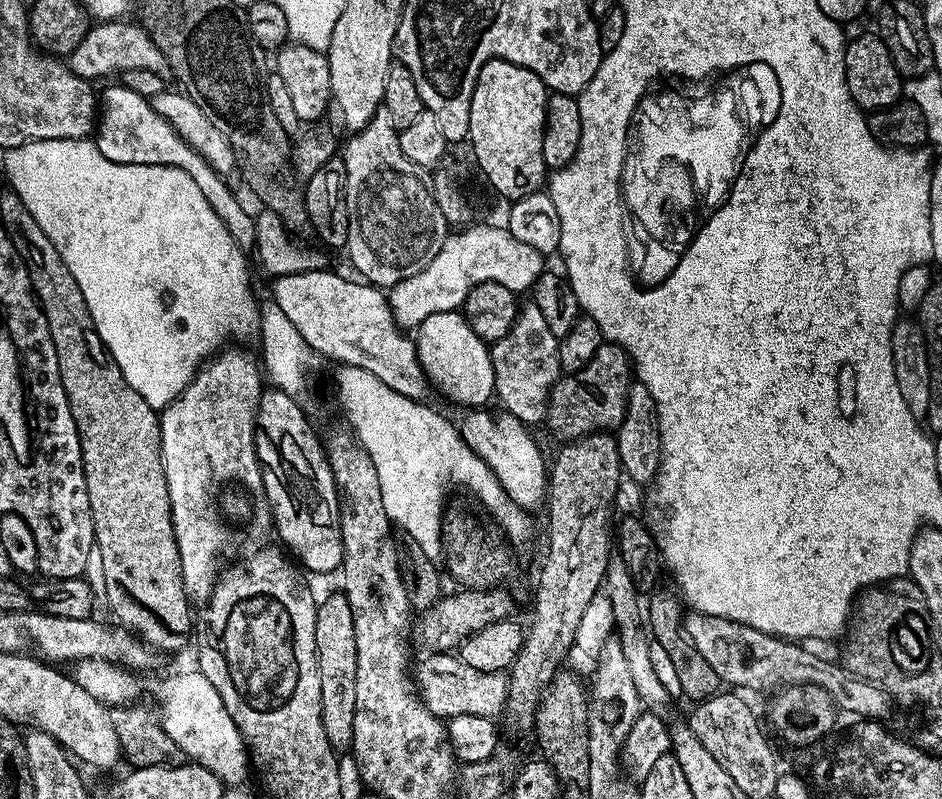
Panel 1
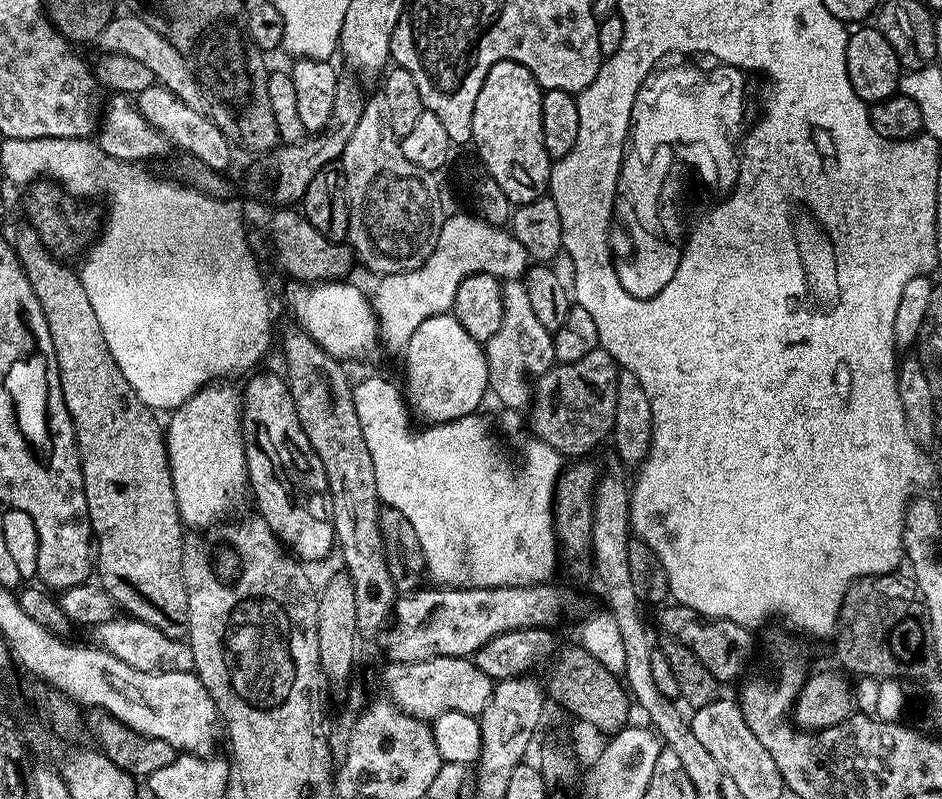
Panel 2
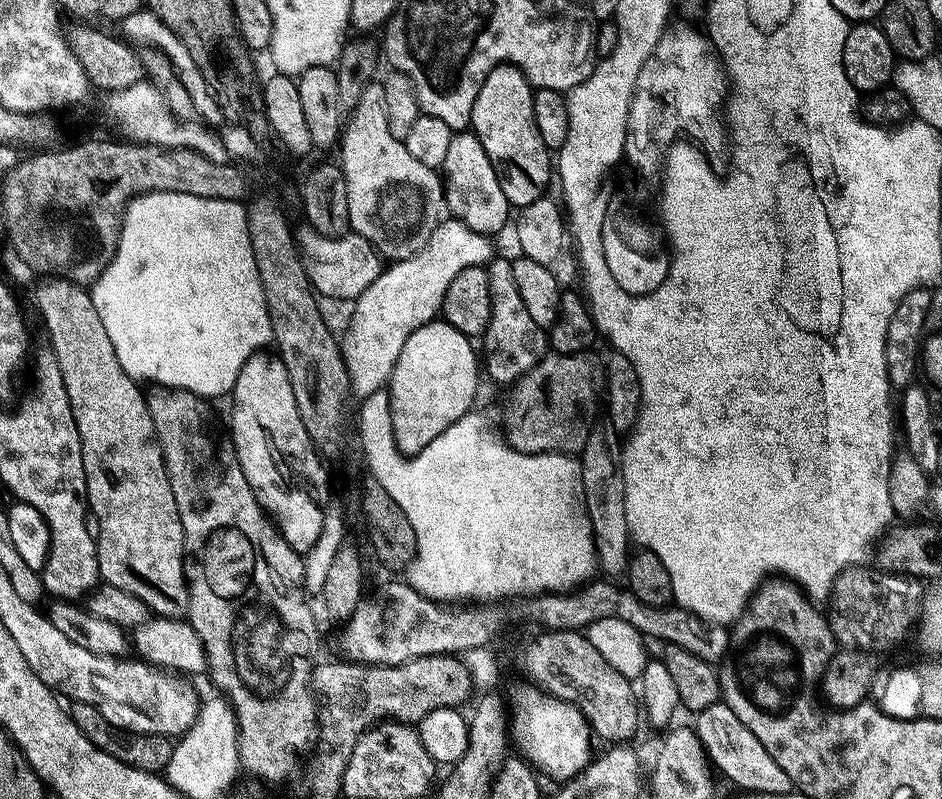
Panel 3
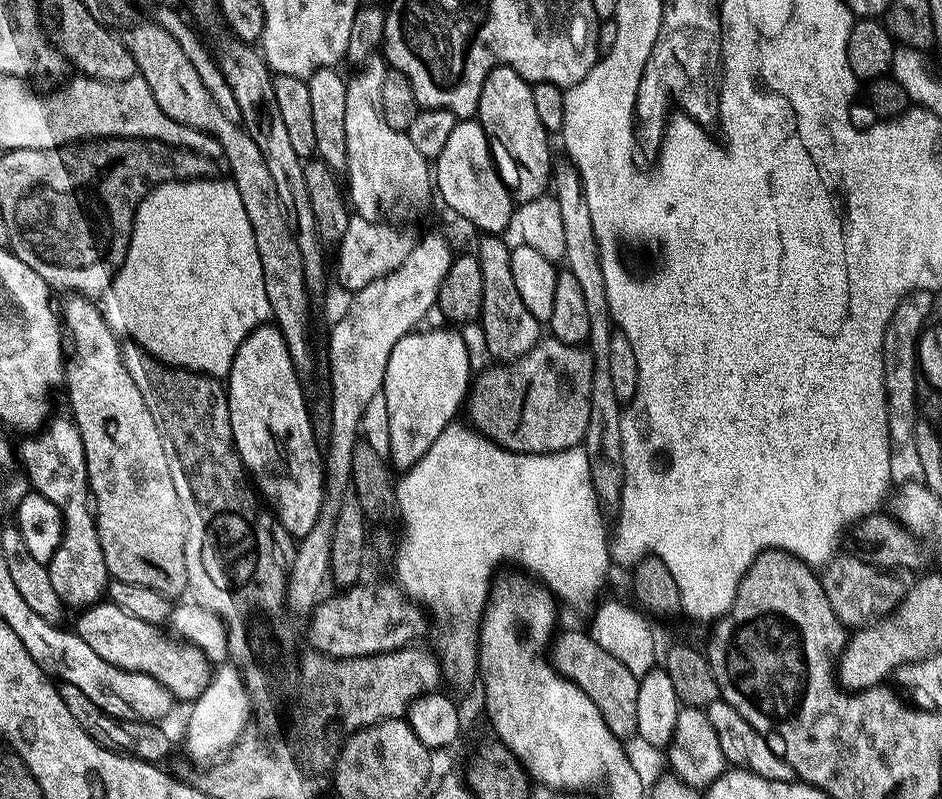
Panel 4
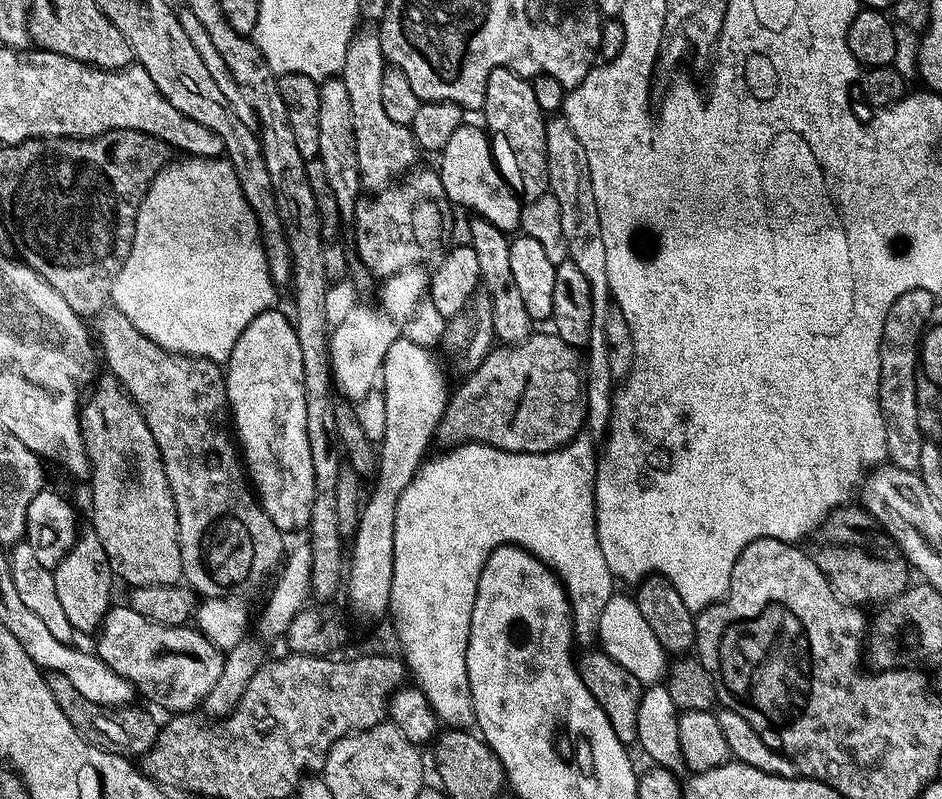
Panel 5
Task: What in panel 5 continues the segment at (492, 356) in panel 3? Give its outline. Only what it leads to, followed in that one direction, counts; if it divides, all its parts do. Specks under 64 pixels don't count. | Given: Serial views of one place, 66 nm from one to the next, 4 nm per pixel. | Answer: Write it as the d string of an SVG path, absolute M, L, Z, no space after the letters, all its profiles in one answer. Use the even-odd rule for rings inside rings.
M474 216L468 224L468 240L470 247L477 255L481 285L491 298L493 337L503 345L520 344L534 331L534 321L526 311L526 304L514 283L511 273L510 250L511 241L493 223Z

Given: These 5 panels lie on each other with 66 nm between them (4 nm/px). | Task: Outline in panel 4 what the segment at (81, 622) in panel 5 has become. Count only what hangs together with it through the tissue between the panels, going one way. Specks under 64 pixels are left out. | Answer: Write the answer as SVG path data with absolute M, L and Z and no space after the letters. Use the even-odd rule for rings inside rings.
M67 415L64 416L58 417L57 420L49 419L42 430L24 438L20 448L18 444L18 460L31 487L50 502L60 506L64 537L60 539L58 550L54 550L46 567L60 603L69 609L83 610L101 603L110 577L106 562L102 558L94 512L90 507L88 467L82 438L75 423Z

